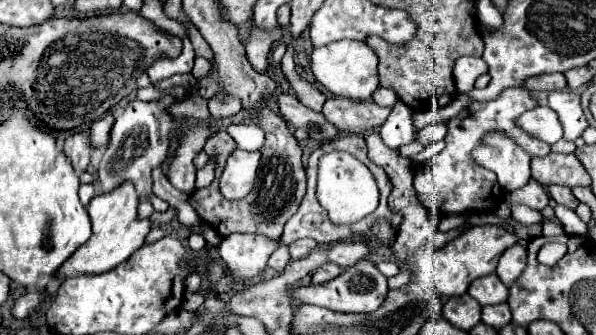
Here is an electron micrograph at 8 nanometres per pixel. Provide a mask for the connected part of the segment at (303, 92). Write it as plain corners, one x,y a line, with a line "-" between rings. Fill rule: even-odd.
288,44
288,50
286,50
284,58
282,58
284,74
286,74
288,82
292,84
292,88
294,88
294,92
296,92
298,100
300,100
304,106
308,106
308,108
320,112
322,106
324,106
324,102
326,102
326,96
324,96
320,90
316,90
308,80
304,80
304,78
298,76
296,68
294,68
294,58
292,58
292,54
294,54
292,44

